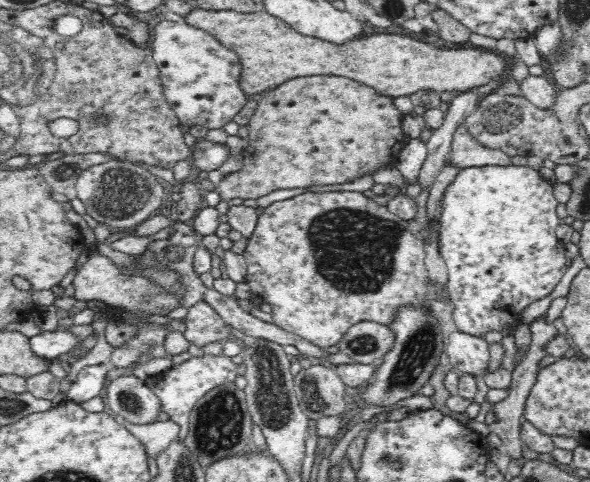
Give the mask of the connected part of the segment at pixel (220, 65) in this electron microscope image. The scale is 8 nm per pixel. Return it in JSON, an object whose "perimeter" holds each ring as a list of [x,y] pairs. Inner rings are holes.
{"perimeter":[[[160,20],[160,22],[155,26],[155,35],[154,41],[150,44],[151,53],[154,58],[154,62],[158,65],[160,79],[163,85],[163,94],[166,98],[166,102],[170,104],[171,109],[175,112],[175,115],[178,117],[178,120],[181,122],[181,125],[200,125],[200,127],[206,127],[206,129],[216,129],[222,128],[224,124],[227,124],[230,121],[234,121],[234,117],[240,113],[240,109],[246,105],[248,102],[248,95],[242,91],[242,88],[239,86],[239,79],[241,76],[242,66],[241,59],[232,51],[229,47],[224,47],[213,35],[210,35],[209,32],[204,30],[199,30],[194,26],[191,26],[189,23],[184,21],[169,21],[169,20]]]}

